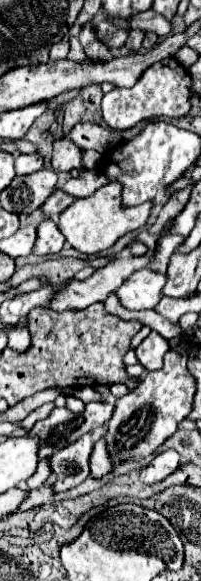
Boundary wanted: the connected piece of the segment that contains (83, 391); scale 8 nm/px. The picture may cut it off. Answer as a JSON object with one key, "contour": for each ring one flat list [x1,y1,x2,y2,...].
{"contour":[[91,386,74,388,72,395,81,399,85,404,89,402,102,402,100,395]]}

